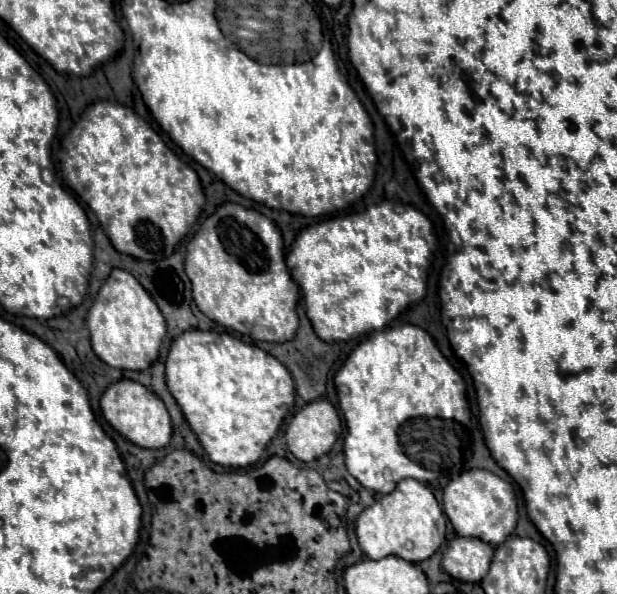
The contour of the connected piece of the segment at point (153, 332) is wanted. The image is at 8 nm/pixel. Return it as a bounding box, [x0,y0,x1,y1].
[87,269,167,371]

